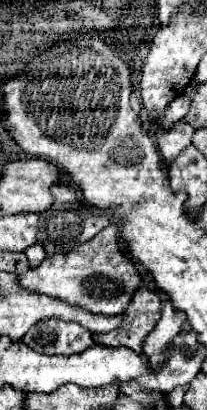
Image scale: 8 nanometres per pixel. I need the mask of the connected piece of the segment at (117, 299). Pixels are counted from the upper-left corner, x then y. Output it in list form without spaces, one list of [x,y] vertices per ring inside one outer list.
[[[112,223],[88,243],[68,253],[56,253],[52,257],[46,257],[38,267],[28,269],[22,275],[16,275],[18,285],[32,293],[66,301],[68,305],[80,307],[90,313],[98,313],[98,315],[122,313],[124,307],[128,307],[132,293],[138,287],[142,287],[142,281],[134,263],[122,253],[118,245],[120,243],[118,231],[120,231],[118,225]]]

